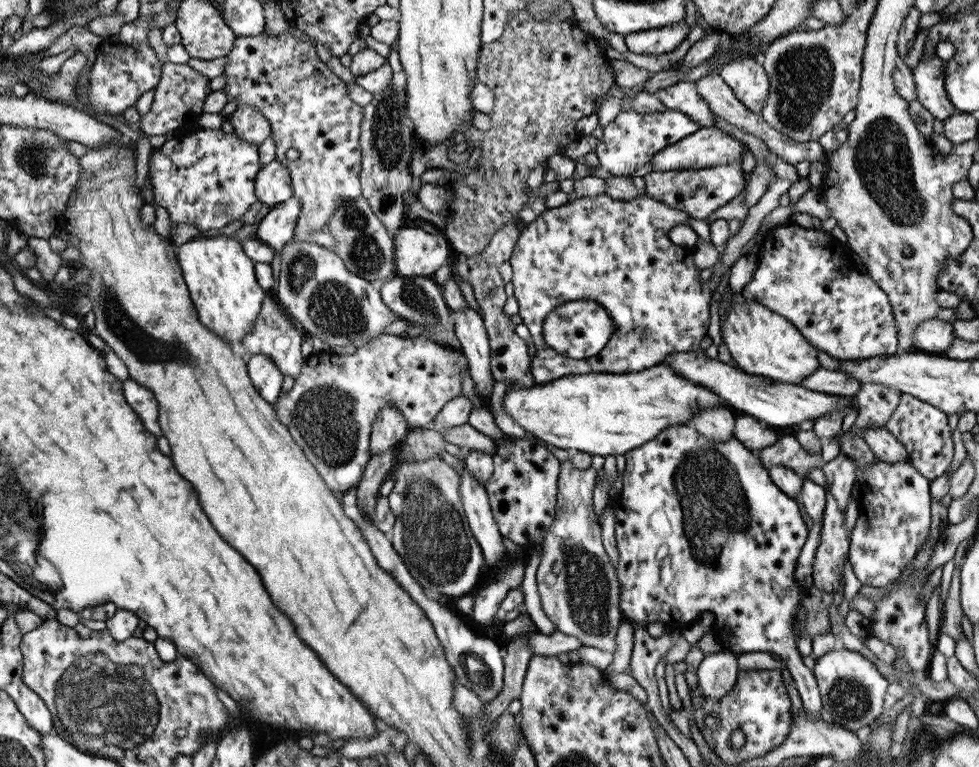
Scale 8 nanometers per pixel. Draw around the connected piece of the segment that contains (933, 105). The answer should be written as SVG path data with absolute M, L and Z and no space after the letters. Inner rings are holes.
M935 53L932 55L924 55L918 62L916 70L913 72L913 80L915 83L915 89L917 99L921 104L929 110L934 118L938 118L944 122L948 117L958 112L957 108L950 101L945 89L945 69L946 61L937 58Z

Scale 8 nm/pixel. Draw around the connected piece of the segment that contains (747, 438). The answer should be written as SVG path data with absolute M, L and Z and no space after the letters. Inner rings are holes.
M741 413L735 421L734 436L754 455L758 455L758 451L762 451L779 440L775 428L762 424L757 418Z

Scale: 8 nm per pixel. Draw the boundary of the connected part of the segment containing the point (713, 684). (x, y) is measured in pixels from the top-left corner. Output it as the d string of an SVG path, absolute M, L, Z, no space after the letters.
M723 648L704 656L696 672L704 698L725 698L733 690L738 672L738 654L730 650Z

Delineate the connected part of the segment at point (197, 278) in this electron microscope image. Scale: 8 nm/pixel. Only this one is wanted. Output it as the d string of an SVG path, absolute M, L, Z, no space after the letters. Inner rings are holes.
M200 234L197 238L179 246L177 256L180 268L182 268L182 276L189 285L190 296L192 296L201 322L230 344L235 340L246 338L246 335L254 330L254 323L261 312L262 303L265 302L266 292L258 284L257 272L254 272L254 262L245 252L244 246L237 239L230 238L228 235L206 237Z

